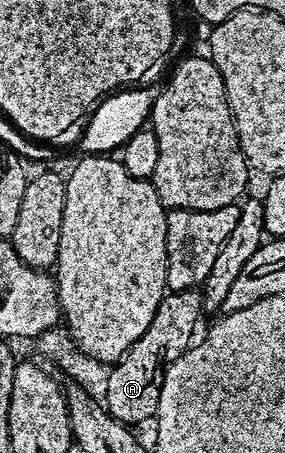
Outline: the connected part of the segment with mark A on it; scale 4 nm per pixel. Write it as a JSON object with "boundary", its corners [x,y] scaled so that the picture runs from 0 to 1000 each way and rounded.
{"boundary":[[[702,638],[582,647],[544,698],[530,698],[516,733],[502,733],[502,742],[488,742],[488,751],[446,768],[418,797],[382,808],[375,874],[361,885],[382,916],[456,945],[477,943],[477,932],[509,932],[519,923],[526,929],[547,916],[572,830],[604,799],[628,795],[628,786],[642,786],[681,762],[677,735],[691,728],[705,693],[712,695],[712,660]]]}

